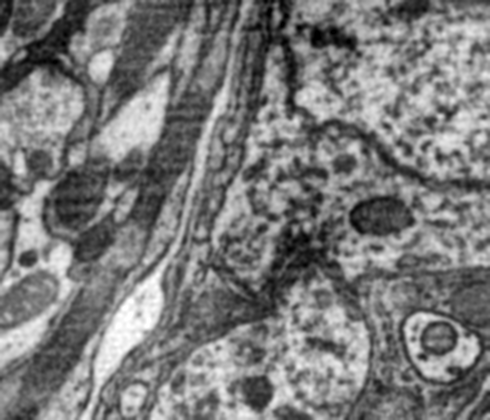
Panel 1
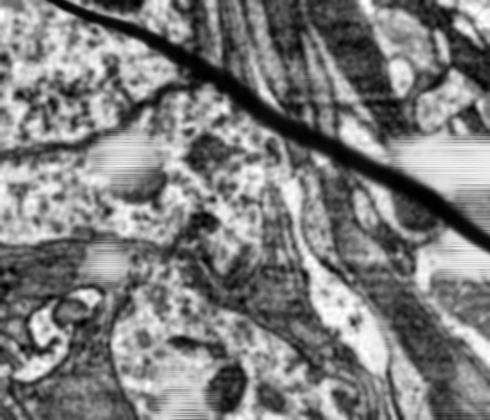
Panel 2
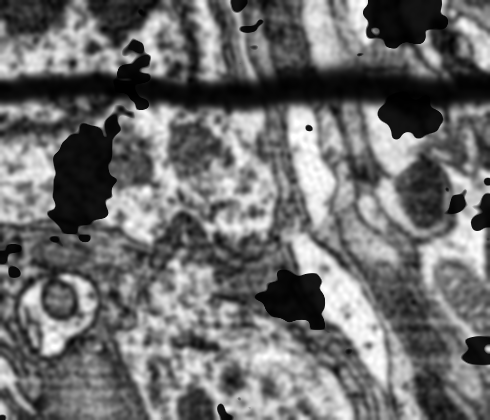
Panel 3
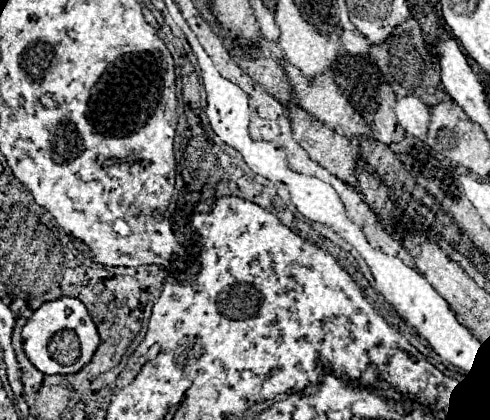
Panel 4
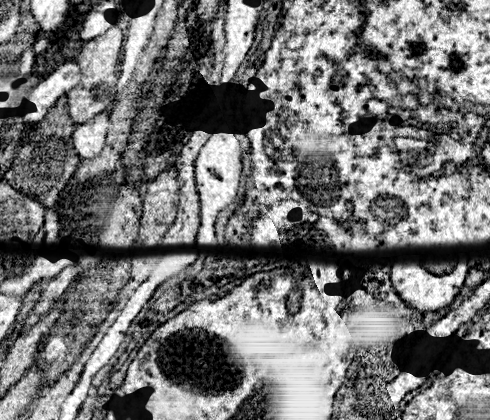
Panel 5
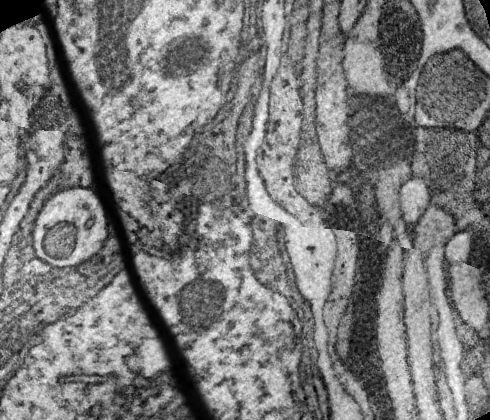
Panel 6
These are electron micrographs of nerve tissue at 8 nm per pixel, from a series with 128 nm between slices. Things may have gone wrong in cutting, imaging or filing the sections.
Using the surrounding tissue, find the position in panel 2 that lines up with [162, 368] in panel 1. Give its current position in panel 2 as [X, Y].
[317, 365]

